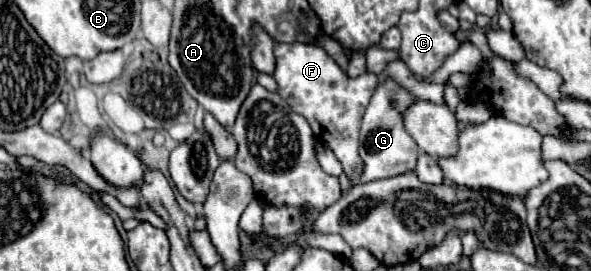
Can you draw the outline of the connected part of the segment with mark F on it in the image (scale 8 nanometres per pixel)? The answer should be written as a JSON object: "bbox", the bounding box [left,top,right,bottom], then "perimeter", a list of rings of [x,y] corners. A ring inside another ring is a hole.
{"bbox":[273,44,377,184],"perimeter":[[[275,44],[275,58],[277,58],[277,68],[273,78],[279,84],[279,96],[291,106],[293,112],[307,118],[315,138],[331,146],[335,156],[341,160],[343,170],[347,172],[351,184],[357,184],[359,170],[363,168],[363,162],[357,154],[359,126],[363,110],[367,108],[377,88],[377,76],[361,74],[357,78],[349,78],[339,68],[339,64],[319,46]]]}

